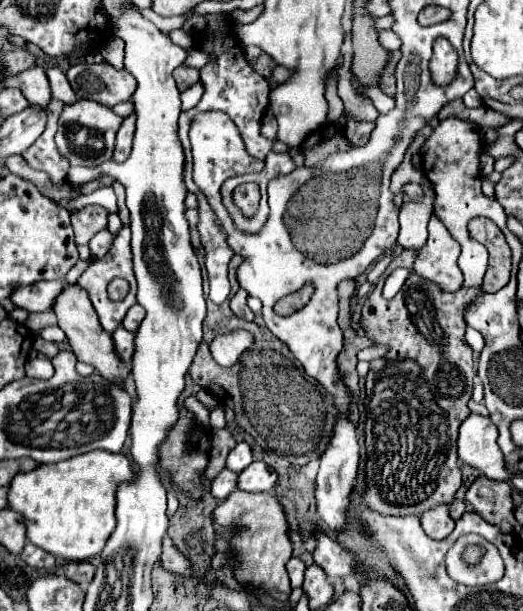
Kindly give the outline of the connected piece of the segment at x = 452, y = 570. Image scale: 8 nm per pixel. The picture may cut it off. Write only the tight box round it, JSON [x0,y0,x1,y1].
[446,535,504,587]

